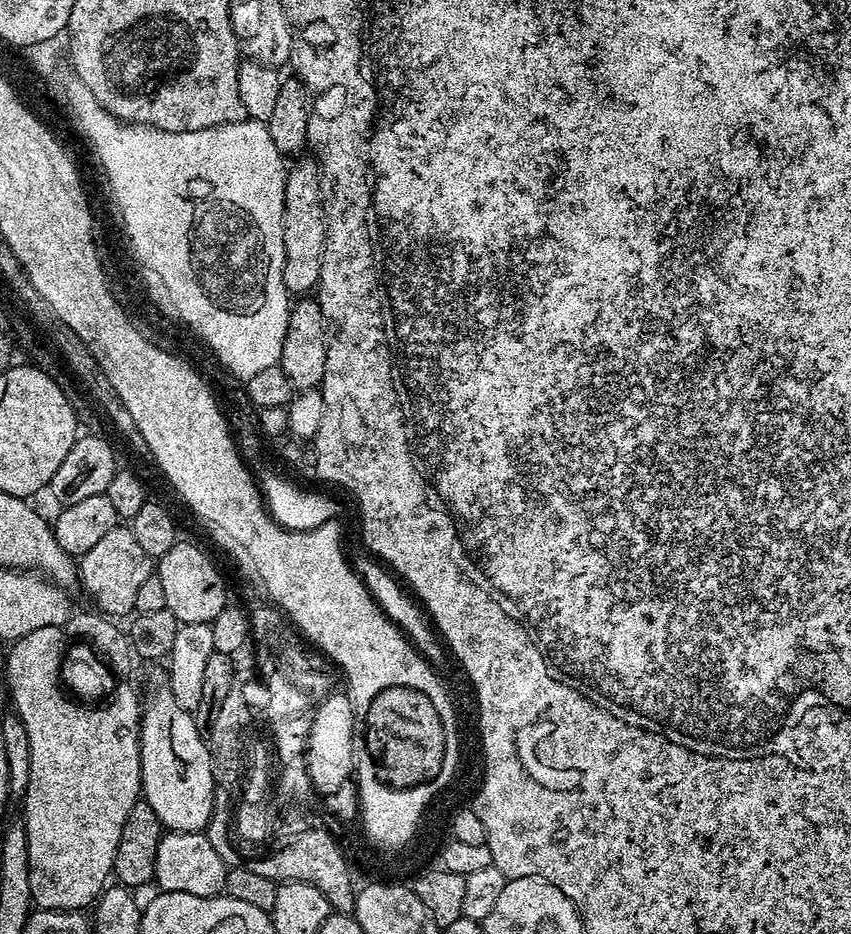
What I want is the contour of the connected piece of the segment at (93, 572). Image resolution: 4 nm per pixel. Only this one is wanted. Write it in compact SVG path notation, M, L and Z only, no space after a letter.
M117 526L114 530L109 530L78 560L79 587L88 591L89 598L97 604L93 605L109 618L121 618L124 615L127 617L136 607L142 582L153 575L153 557L148 556L142 546L138 546L138 541L128 526Z

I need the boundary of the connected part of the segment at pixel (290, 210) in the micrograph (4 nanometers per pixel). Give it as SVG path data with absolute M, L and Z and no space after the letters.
M308 154L293 159L284 177L282 242L284 243L282 278L286 290L290 294L311 293L308 291L311 288L313 291L320 283L326 226L324 225L324 199L320 193L320 166Z

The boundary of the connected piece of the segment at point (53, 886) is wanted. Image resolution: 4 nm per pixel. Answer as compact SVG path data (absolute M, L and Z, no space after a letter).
M41 626L38 630L30 630L30 634L11 641L7 649L8 664L2 670L3 675L8 675L8 696L20 719L19 727L26 738L30 738L30 782L22 801L28 843L30 894L37 909L53 912L87 909L87 904L89 907L104 891L116 866L116 851L122 838L122 826L126 826L130 810L134 810L142 796L141 693L136 693L131 679L124 678L115 685L110 699L99 706L85 706L69 698L60 677L65 649L66 633L63 627Z

